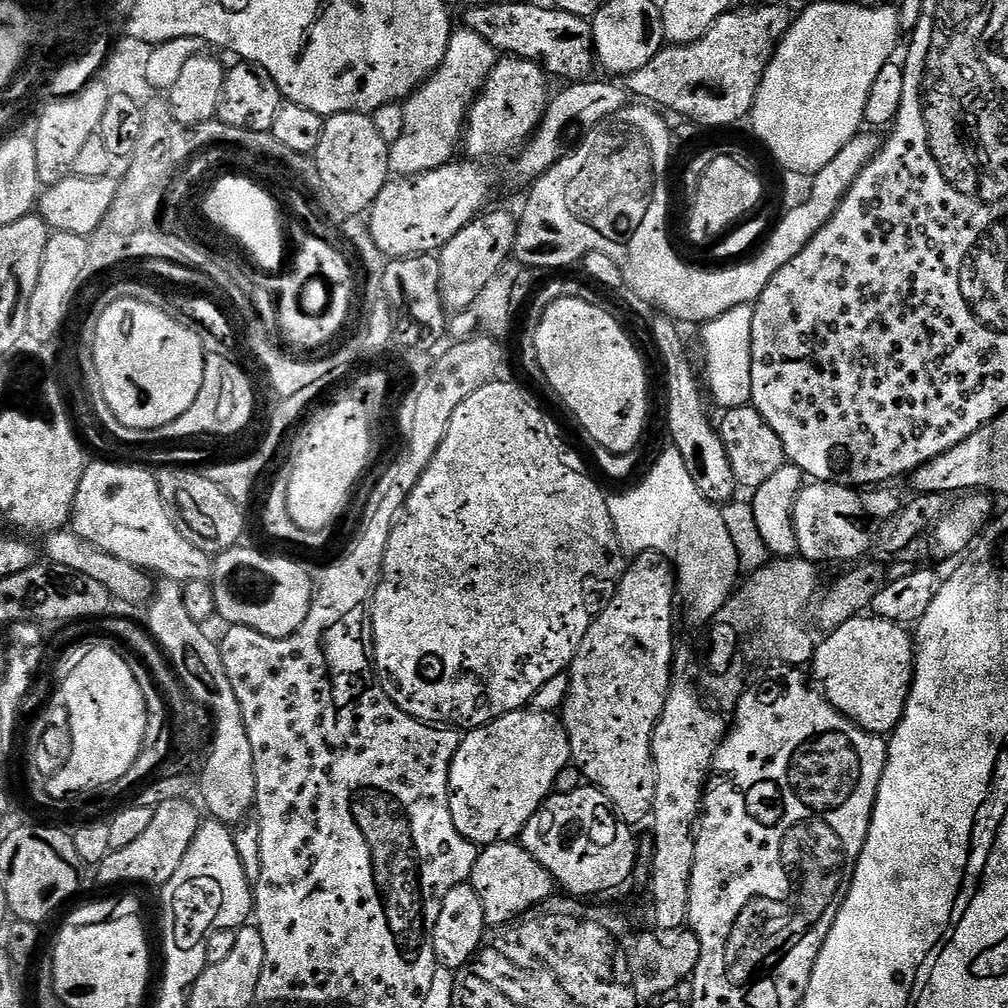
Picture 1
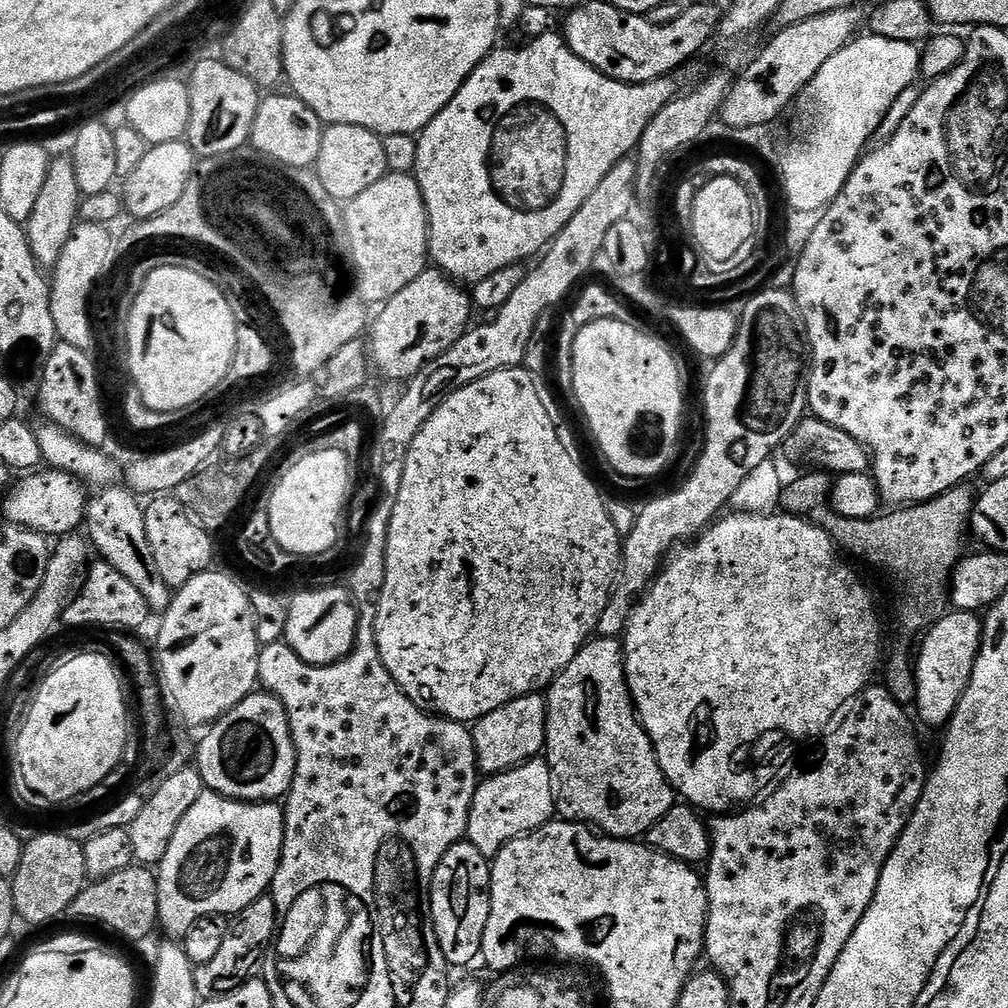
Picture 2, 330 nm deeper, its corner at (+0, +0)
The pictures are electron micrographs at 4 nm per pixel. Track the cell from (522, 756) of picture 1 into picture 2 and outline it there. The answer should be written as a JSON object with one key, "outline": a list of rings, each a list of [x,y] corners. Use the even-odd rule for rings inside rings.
{"outline":[[[533,758],[516,768],[485,775],[477,783],[470,806],[466,840],[483,856],[494,858],[515,836],[540,828],[553,819],[555,812],[556,789],[552,767],[548,765],[547,759]]]}

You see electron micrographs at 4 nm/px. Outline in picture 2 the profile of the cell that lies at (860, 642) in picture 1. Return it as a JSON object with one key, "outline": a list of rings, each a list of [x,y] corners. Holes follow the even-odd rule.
{"outline":[[[949,610],[944,617],[931,625],[919,641],[920,653],[914,656],[916,673],[916,702],[914,711],[924,724],[943,729],[956,713],[958,702],[972,677],[976,656],[980,653],[980,639],[984,625],[976,612]]]}

